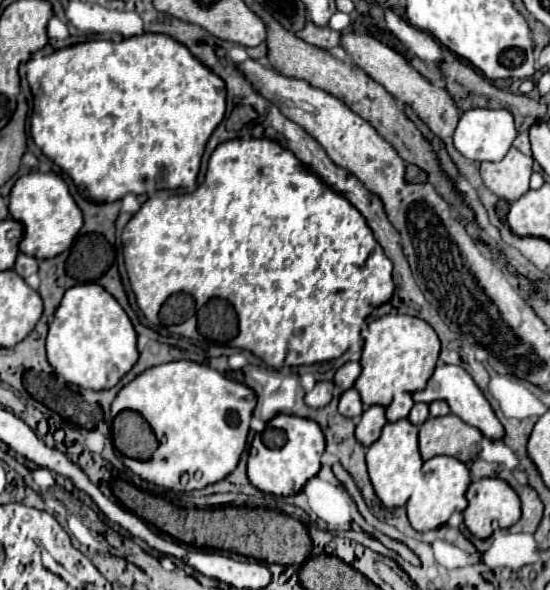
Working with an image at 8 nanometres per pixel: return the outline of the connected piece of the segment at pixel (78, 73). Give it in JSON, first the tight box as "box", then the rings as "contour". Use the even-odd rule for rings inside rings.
{"box":[26,34,226,202],"contour":[[[140,34],[134,38],[124,38],[120,42],[114,40],[90,40],[76,46],[68,46],[62,50],[52,52],[50,56],[32,58],[26,64],[26,80],[32,90],[34,106],[30,114],[30,134],[34,144],[54,162],[58,164],[72,180],[74,184],[84,192],[84,196],[92,202],[116,202],[122,200],[126,194],[148,194],[152,196],[156,190],[174,190],[192,186],[196,182],[200,160],[204,146],[214,132],[214,128],[222,122],[226,112],[226,88],[222,78],[218,78],[210,68],[206,68],[198,58],[190,54],[190,50],[176,42],[174,38],[166,34]]]}

